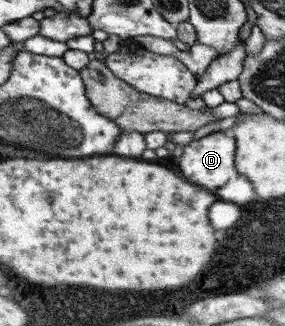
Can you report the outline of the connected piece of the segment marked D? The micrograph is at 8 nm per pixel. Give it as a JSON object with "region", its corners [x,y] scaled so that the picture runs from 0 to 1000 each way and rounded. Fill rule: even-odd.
{"region":[[[789,399],[747,402],[698,426],[677,426],[642,451],[639,475],[618,488],[628,534],[649,552],[733,583],[740,595],[754,595],[782,620],[832,620],[832,626],[881,620],[881,613],[895,613],[888,567],[867,546],[839,540],[828,525],[821,460],[821,423]]]}

